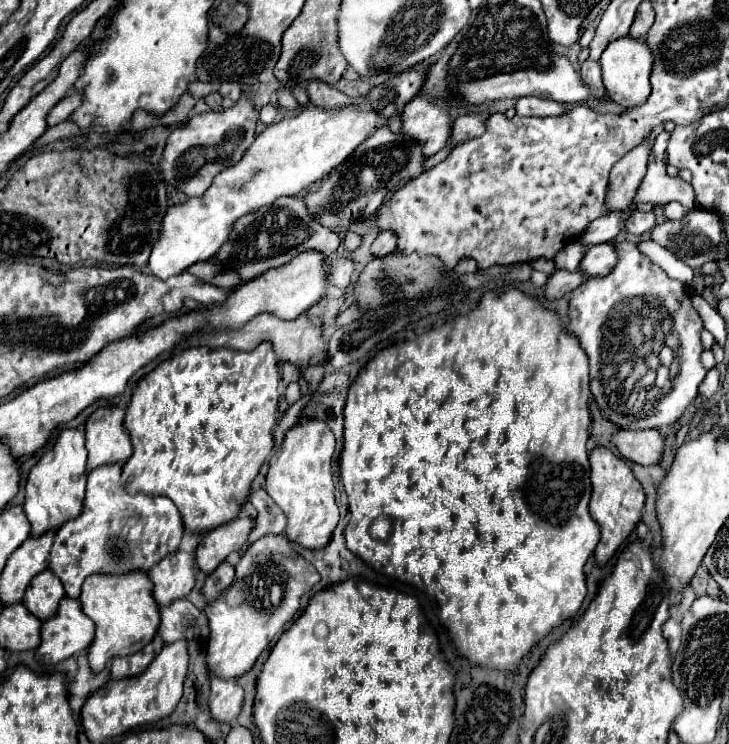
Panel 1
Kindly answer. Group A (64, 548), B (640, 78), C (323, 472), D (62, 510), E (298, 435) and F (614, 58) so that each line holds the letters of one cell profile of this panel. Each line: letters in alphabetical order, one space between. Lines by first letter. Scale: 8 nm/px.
A
B F
C E
D

